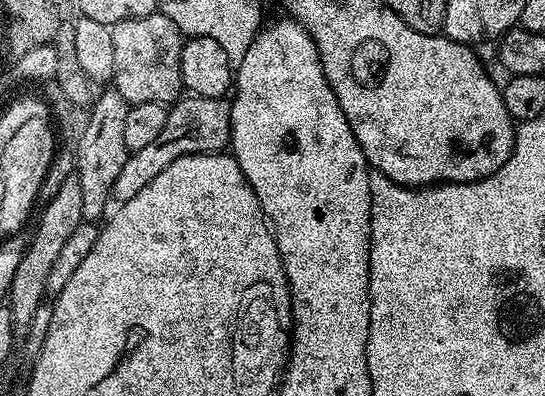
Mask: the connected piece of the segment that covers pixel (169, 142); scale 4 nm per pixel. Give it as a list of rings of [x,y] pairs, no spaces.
[[[184,95],[168,109],[166,127],[154,140],[141,149],[129,152],[126,163],[122,163],[122,172],[114,179],[112,196],[123,203],[134,199],[154,175],[160,174],[174,159],[182,159],[195,153],[219,153],[229,148],[232,139],[232,106],[224,97],[198,97]]]

